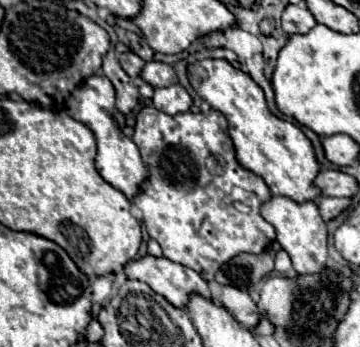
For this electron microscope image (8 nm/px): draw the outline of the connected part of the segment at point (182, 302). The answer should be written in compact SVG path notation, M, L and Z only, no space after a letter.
M143 256L127 262L123 266L127 278L143 280L157 294L163 294L173 306L187 306L189 294L197 292L205 298L211 298L207 282L191 268L185 268L177 262L171 262L165 256Z

